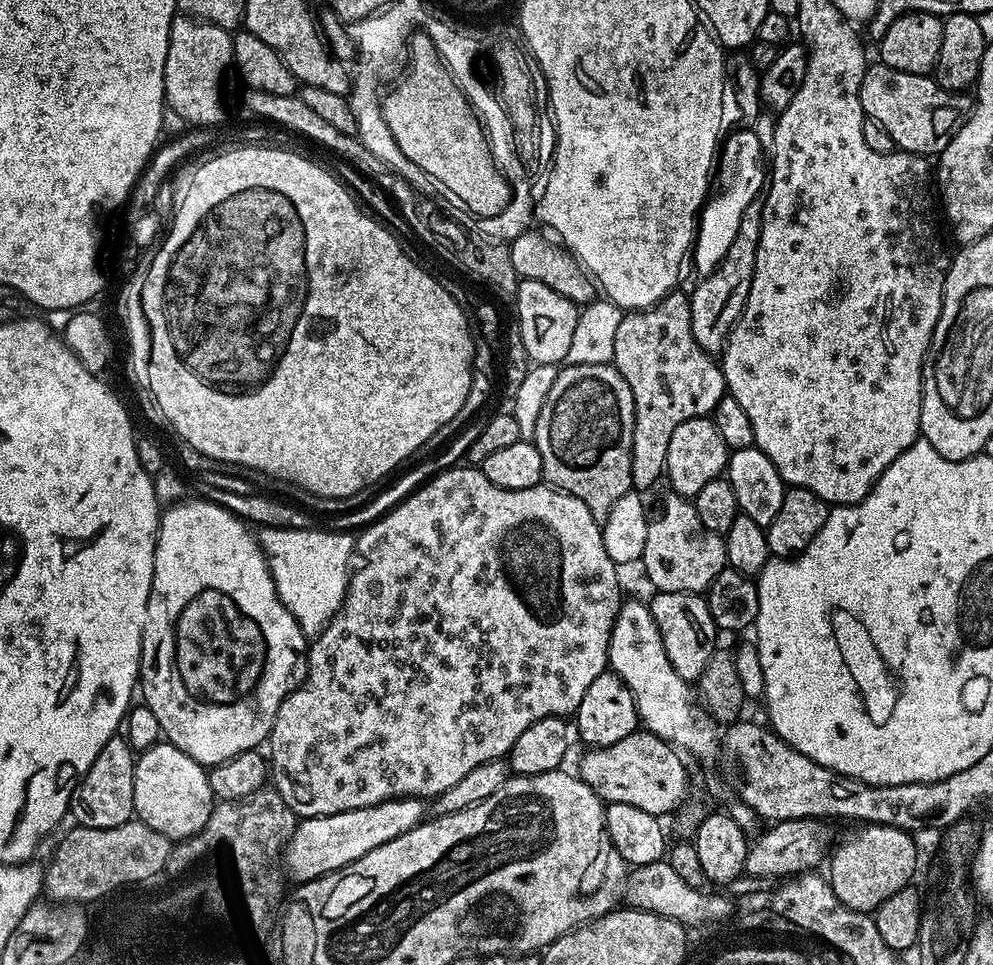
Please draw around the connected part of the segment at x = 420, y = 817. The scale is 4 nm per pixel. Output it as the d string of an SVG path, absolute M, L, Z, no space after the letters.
M399 796L396 800L378 802L358 810L301 819L286 845L288 868L300 882L318 880L330 872L339 872L350 862L362 858L362 854L370 854L370 850L378 850L378 846L386 846L386 842L394 842L394 838L424 823L424 804L419 796Z

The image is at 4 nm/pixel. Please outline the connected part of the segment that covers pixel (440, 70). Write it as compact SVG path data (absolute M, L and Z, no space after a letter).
M419 30L411 33L410 63L399 83L383 97L382 105L386 126L390 134L394 134L398 148L406 154L406 158L410 158L410 162L422 166L422 170L426 170L426 174L430 174L430 178L434 178L437 185L443 191L445 188L458 203L465 204L474 215L481 215L480 217L488 212L488 204L505 206L510 203L512 188L508 185L508 179L500 173L500 167L492 156L490 137L485 132L475 107L468 101L456 79L448 73L448 68L436 52L434 42L426 33Z

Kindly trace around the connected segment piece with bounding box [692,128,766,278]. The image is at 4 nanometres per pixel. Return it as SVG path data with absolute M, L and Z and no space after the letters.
M738 128L738 131L725 137L718 156L716 180L718 184L724 184L726 189L718 198L712 196L705 201L693 241L692 263L694 262L697 277L700 278L709 276L721 264L726 251L730 250L730 245L734 242L735 235L738 234L745 208L755 201L761 189L765 187L766 153L752 128Z

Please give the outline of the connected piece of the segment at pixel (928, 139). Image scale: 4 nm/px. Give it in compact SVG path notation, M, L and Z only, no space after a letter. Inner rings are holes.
M879 62L873 63L864 71L860 87L860 101L865 117L882 125L890 133L890 138L894 138L899 151L913 152L914 155L925 158L935 157L947 146L950 138L954 138L954 134L962 130L962 126L968 121L968 115L972 113L973 105L973 101L966 97L964 92L946 90L931 75L906 74Z

